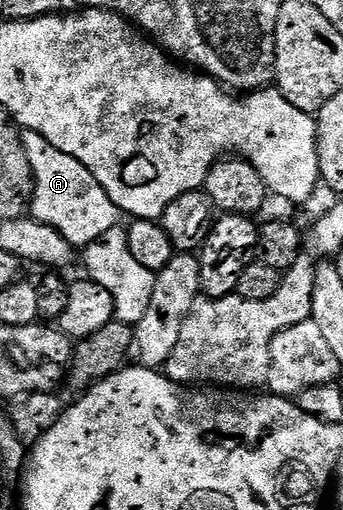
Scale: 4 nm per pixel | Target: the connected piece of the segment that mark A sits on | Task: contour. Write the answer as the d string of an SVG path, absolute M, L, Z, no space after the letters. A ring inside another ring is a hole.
M21 131L20 140L24 143L32 172L30 212L33 219L59 230L74 248L87 247L96 238L121 223L120 208L109 198L107 190L90 170L82 166L76 158L50 146L46 138L42 138L42 134L37 132Z

